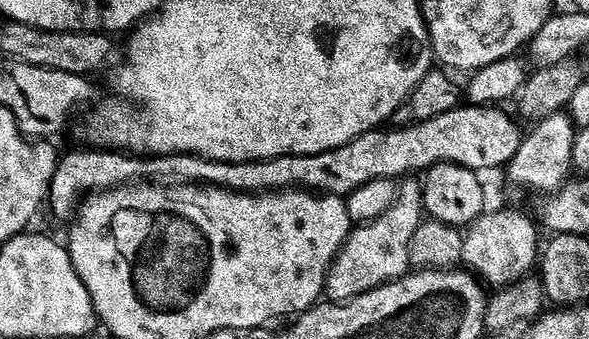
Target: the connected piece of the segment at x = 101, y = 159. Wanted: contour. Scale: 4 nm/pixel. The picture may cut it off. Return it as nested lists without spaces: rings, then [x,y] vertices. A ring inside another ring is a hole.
[[[461,103],[456,108],[446,111],[442,115],[434,115],[434,119],[426,119],[425,121],[417,121],[415,125],[401,125],[399,127],[377,127],[366,131],[362,135],[358,135],[354,139],[350,139],[350,143],[346,143],[342,147],[333,149],[332,151],[322,151],[321,153],[295,153],[294,155],[282,155],[281,157],[271,157],[265,161],[211,161],[205,157],[198,157],[194,153],[161,153],[159,155],[133,155],[127,151],[113,151],[111,149],[101,149],[99,147],[87,147],[88,149],[76,149],[73,153],[68,153],[59,158],[56,163],[56,170],[52,176],[52,181],[48,185],[48,196],[46,198],[47,208],[52,208],[52,213],[58,220],[67,222],[69,218],[76,212],[76,206],[80,204],[82,198],[90,193],[96,192],[97,189],[112,189],[115,185],[122,185],[125,183],[136,183],[141,179],[147,179],[152,183],[203,183],[205,185],[220,185],[223,189],[239,189],[241,193],[259,193],[261,191],[271,191],[274,189],[290,189],[293,187],[303,187],[321,193],[335,193],[337,195],[346,195],[350,191],[354,191],[354,187],[358,187],[362,183],[370,183],[370,179],[382,179],[383,177],[390,177],[393,179],[403,178],[405,175],[416,175],[421,171],[428,169],[431,165],[437,165],[443,161],[450,163],[458,163],[467,169],[474,169],[477,171],[485,171],[484,169],[496,169],[507,166],[508,160],[514,155],[514,151],[518,151],[520,146],[520,139],[522,136],[522,129],[519,129],[517,118],[511,112],[508,113],[504,107],[497,107],[495,105],[473,105],[471,103]]]

